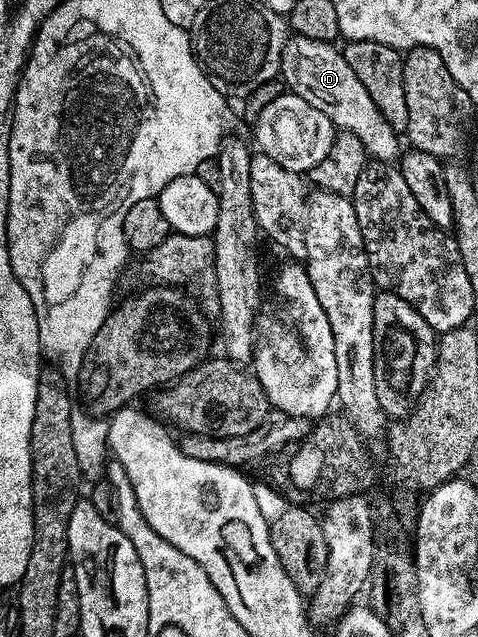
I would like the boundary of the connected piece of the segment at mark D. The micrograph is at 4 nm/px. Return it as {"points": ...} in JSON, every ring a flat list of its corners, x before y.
{"points":[[300,35,289,37,283,49,279,75,287,91,327,115,337,129,356,134,371,159,395,163,401,157,401,139,380,114,368,90,353,73,352,66,348,65,348,60,337,45]]}

